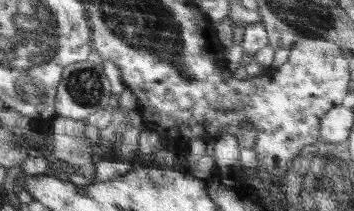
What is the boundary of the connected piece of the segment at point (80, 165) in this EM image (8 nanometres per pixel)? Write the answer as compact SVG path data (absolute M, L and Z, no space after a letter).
M67 117L54 119L53 151L55 155L70 163L71 171L96 177L94 143L86 138L87 121Z

